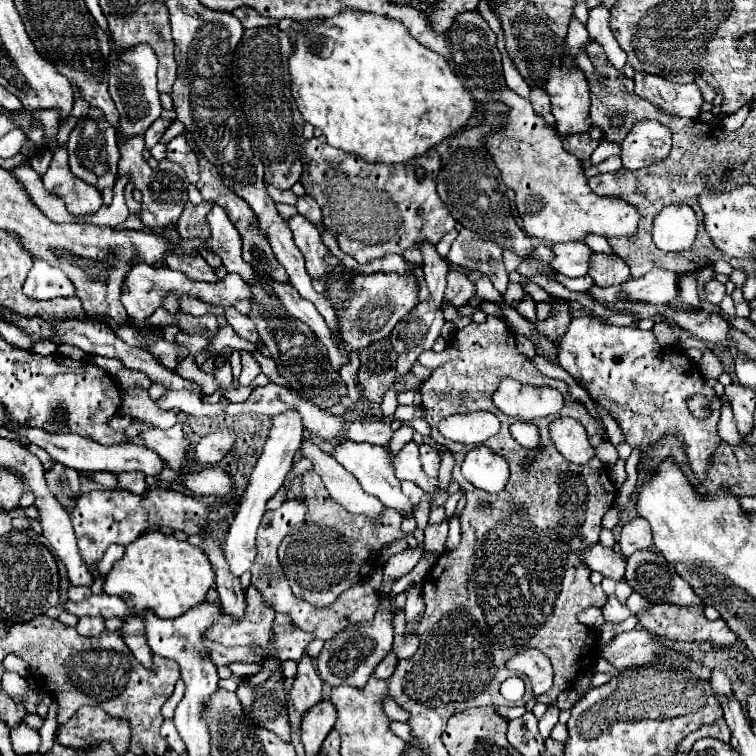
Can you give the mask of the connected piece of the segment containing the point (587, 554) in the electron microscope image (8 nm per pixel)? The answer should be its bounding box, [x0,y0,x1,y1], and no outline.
[582,543,626,581]

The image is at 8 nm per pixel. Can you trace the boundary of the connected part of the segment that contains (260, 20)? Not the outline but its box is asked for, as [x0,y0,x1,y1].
[232,7,274,29]

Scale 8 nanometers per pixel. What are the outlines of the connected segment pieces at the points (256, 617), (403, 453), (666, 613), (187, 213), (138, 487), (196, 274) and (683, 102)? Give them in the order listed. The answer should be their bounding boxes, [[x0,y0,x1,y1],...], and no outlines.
[[206,587,274,647],[384,441,436,491],[638,603,738,647],[178,201,212,241],[116,473,146,495],[168,255,218,283],[636,73,702,119]]

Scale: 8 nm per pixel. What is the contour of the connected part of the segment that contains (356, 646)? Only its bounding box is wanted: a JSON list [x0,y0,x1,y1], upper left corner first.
[318,593,392,687]

